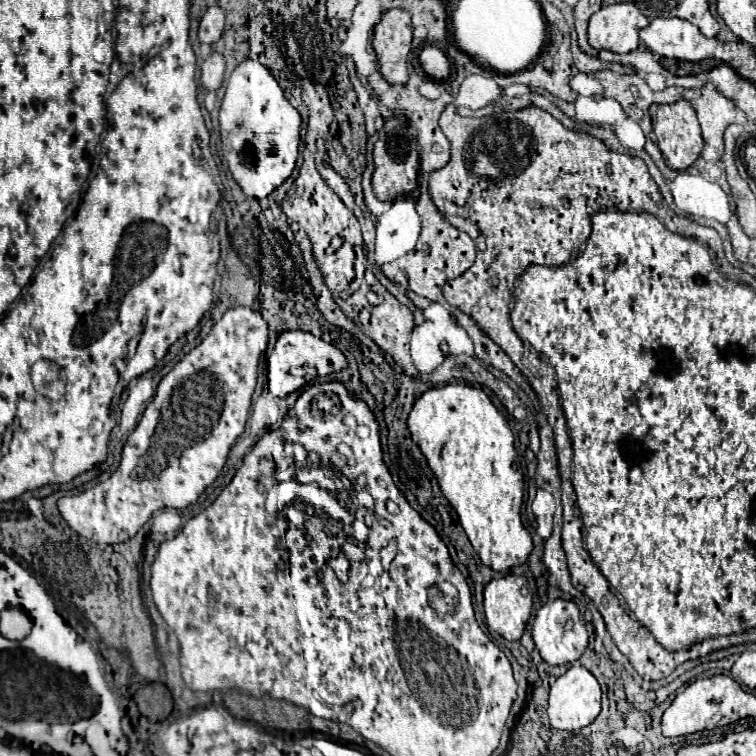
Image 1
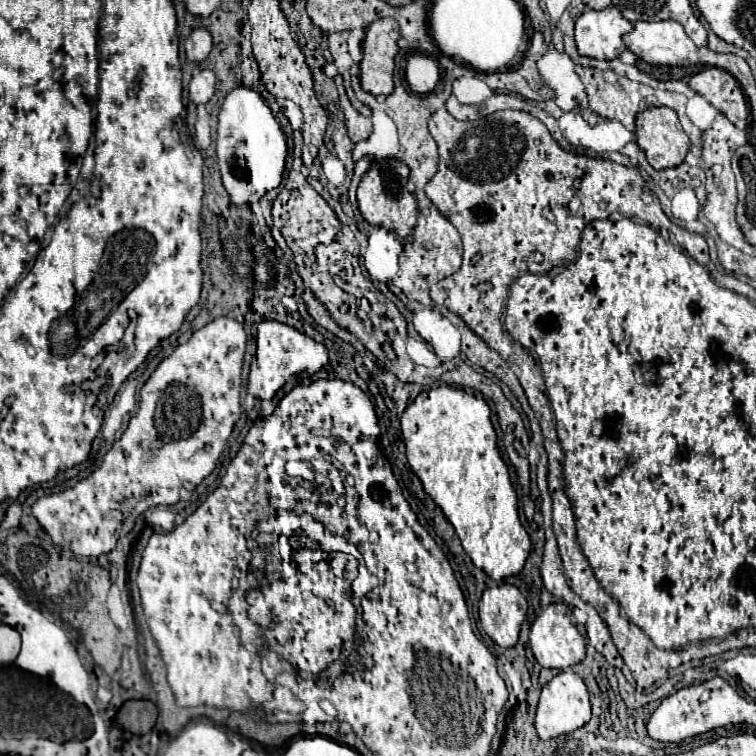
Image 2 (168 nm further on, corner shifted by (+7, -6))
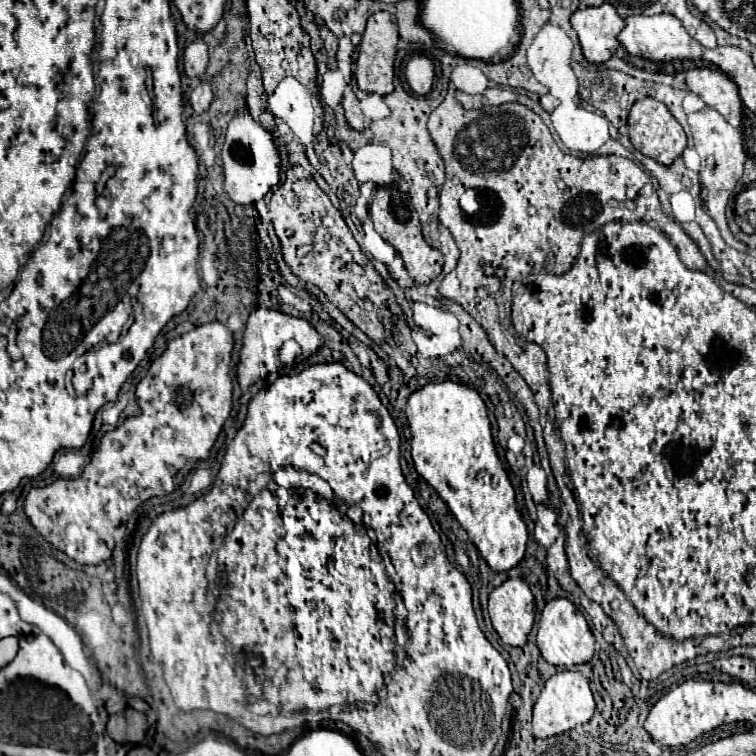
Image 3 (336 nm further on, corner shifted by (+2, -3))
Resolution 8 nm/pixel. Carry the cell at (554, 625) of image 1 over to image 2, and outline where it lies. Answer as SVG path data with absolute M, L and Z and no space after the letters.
M551 603L545 607L537 619L531 625L529 633L529 645L531 651L541 667L549 669L567 669L571 665L577 665L585 657L585 639L579 635L577 627L571 621L571 609L565 603Z

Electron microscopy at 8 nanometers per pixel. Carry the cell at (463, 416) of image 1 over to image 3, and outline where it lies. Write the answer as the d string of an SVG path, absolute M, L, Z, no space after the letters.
M432 382L416 390L408 398L406 406L406 418L412 432L412 460L416 466L416 472L438 492L438 496L448 504L450 512L456 516L460 526L468 532L470 540L482 554L482 558L488 562L488 566L494 572L506 572L514 568L526 552L526 544L530 540L528 528L522 520L522 514L516 506L514 488L508 480L508 474L496 454L496 446L492 440L492 426L488 418L488 408L480 394L460 382Z

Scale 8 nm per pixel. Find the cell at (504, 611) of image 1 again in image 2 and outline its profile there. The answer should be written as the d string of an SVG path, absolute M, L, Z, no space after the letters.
M515 585L485 589L479 603L479 619L485 633L499 647L513 647L519 639L521 623L527 617L527 599Z

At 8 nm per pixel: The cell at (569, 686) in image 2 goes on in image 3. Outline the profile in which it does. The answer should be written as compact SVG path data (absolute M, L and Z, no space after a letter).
M564 670L546 680L546 686L534 704L532 732L538 738L564 734L572 728L576 728L578 724L586 724L592 716L594 716L594 698L592 698L588 680L576 670Z

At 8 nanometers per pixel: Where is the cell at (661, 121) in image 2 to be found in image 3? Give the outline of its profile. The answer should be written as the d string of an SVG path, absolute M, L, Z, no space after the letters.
M642 98L632 106L630 116L628 116L628 126L630 126L630 142L634 144L634 148L664 166L670 166L686 148L686 134L682 126L670 114L666 104L654 98Z

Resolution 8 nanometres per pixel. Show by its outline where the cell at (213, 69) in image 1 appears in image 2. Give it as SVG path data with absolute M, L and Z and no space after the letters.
M203 69L199 71L197 75L193 75L191 83L189 83L189 99L195 103L195 105L201 105L201 103L207 103L211 97L213 97L213 91L215 91L215 73L209 71L209 69Z

